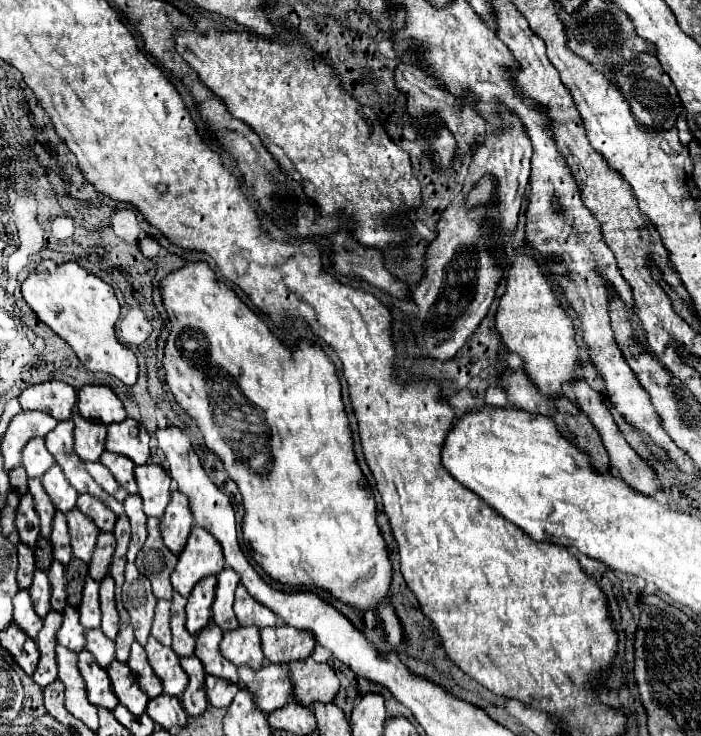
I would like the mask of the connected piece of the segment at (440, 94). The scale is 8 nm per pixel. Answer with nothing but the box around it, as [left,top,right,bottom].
[395,63,471,159]

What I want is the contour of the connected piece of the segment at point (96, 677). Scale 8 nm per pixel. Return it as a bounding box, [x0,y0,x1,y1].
[79,651,119,709]

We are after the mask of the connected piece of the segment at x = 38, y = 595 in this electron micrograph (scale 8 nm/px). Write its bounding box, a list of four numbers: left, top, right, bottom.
[29,571,51,617]

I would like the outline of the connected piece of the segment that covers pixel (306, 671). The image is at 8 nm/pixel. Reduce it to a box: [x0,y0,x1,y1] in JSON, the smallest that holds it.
[289,657,339,705]

